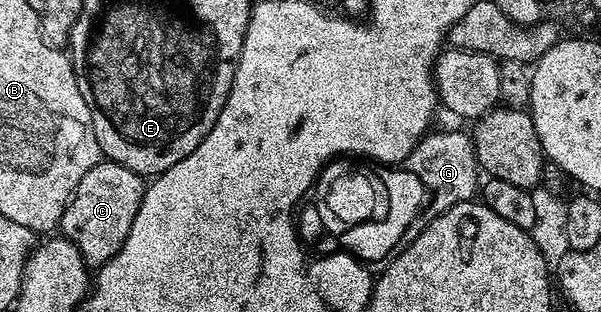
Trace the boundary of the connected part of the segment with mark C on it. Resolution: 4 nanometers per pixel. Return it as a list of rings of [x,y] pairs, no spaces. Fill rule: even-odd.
[[[102,159],[100,164],[91,166],[91,170],[83,174],[83,182],[79,182],[75,194],[69,199],[61,216],[60,235],[81,251],[86,264],[105,264],[123,246],[131,222],[135,222],[135,214],[143,202],[146,187],[146,177],[135,170],[127,170],[127,166],[119,166],[114,160]]]

